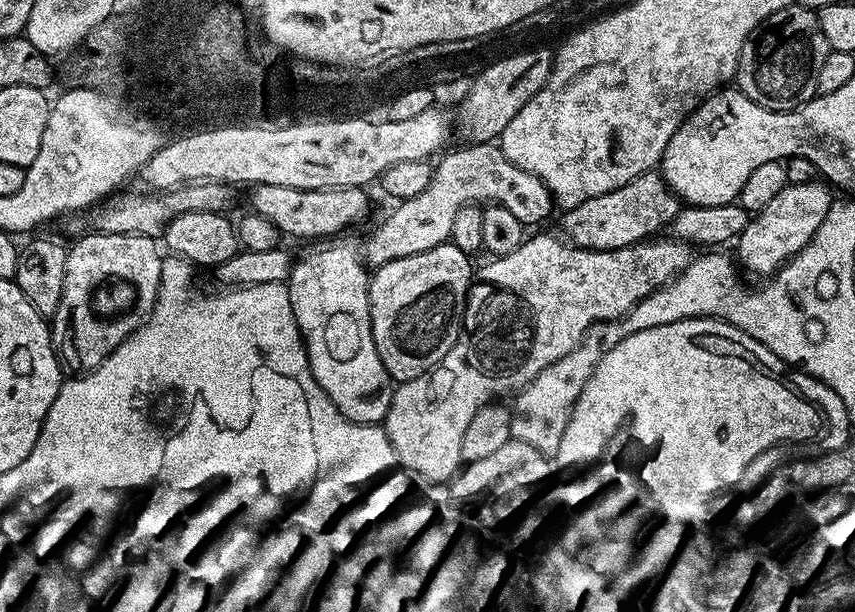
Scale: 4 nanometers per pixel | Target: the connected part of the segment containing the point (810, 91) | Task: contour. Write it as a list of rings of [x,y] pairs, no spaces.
[[[794,2],[770,14],[746,38],[738,58],[735,87],[769,112],[791,112],[817,95],[818,70],[826,62],[828,51],[816,12]]]

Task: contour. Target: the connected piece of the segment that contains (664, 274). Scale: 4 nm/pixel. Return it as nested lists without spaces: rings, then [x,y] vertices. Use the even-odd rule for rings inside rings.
[[[530,235],[512,253],[489,259],[489,264],[479,265],[478,276],[488,284],[496,284],[497,289],[515,296],[524,306],[524,316],[520,324],[528,324],[532,328],[532,336],[536,336],[536,348],[532,352],[532,360],[524,364],[524,372],[516,372],[516,376],[492,376],[492,372],[484,372],[484,376],[472,376],[468,368],[464,372],[456,372],[452,364],[448,366],[448,376],[436,376],[433,370],[429,374],[420,375],[416,379],[401,381],[394,389],[392,401],[388,406],[388,413],[382,421],[385,434],[390,438],[390,446],[394,446],[394,454],[401,469],[415,474],[421,481],[428,480],[432,484],[443,484],[451,481],[452,477],[462,467],[462,437],[470,418],[482,406],[486,406],[484,400],[456,400],[456,396],[440,396],[436,400],[436,384],[433,380],[444,380],[448,388],[444,392],[472,392],[472,396],[489,396],[492,401],[510,392],[518,392],[530,383],[546,366],[558,362],[558,358],[566,358],[570,350],[574,350],[584,341],[584,335],[593,324],[604,321],[617,321],[625,317],[636,304],[642,302],[652,292],[669,284],[674,277],[679,276],[680,271],[694,259],[694,252],[689,245],[680,240],[665,238],[649,238],[643,242],[630,244],[624,248],[606,249],[581,248],[572,242],[563,244],[556,236],[532,236]]]

